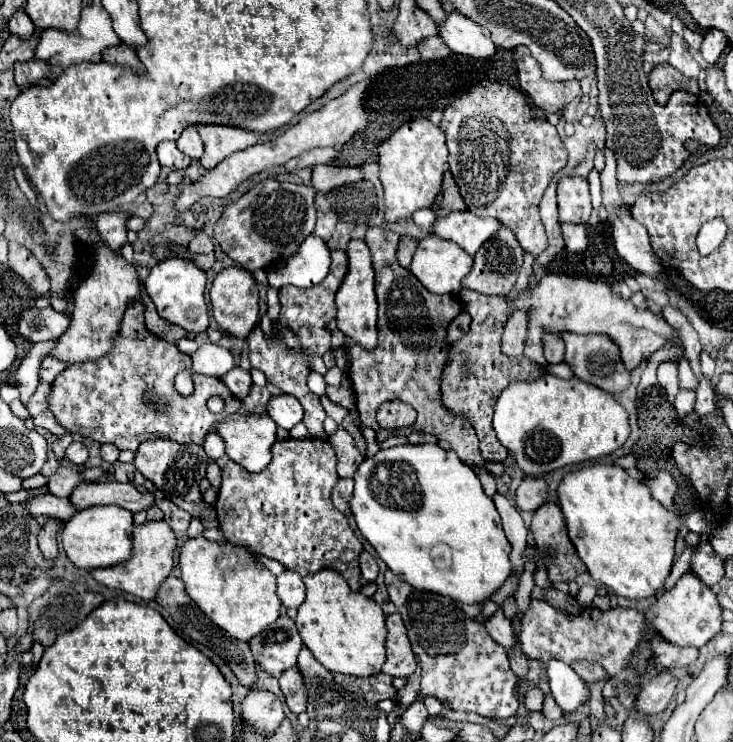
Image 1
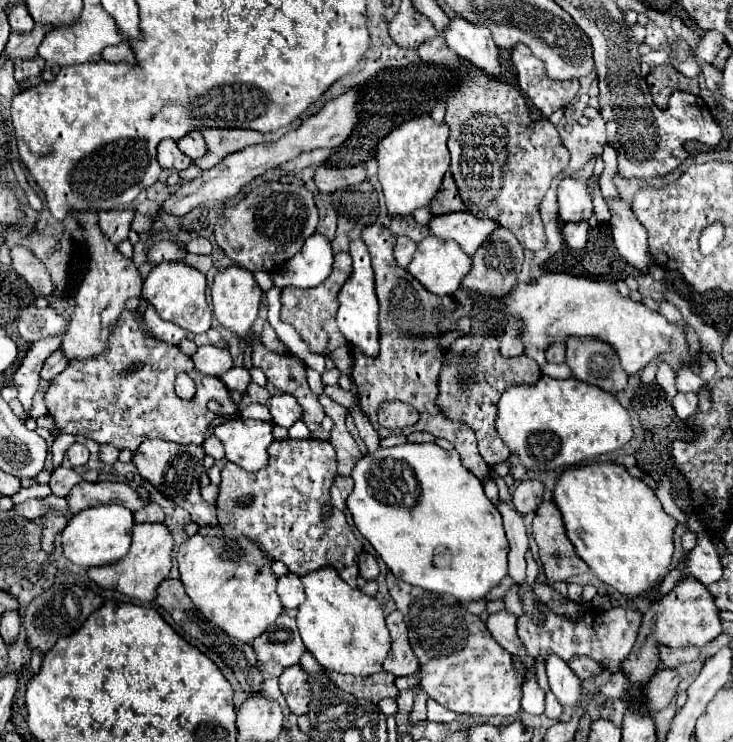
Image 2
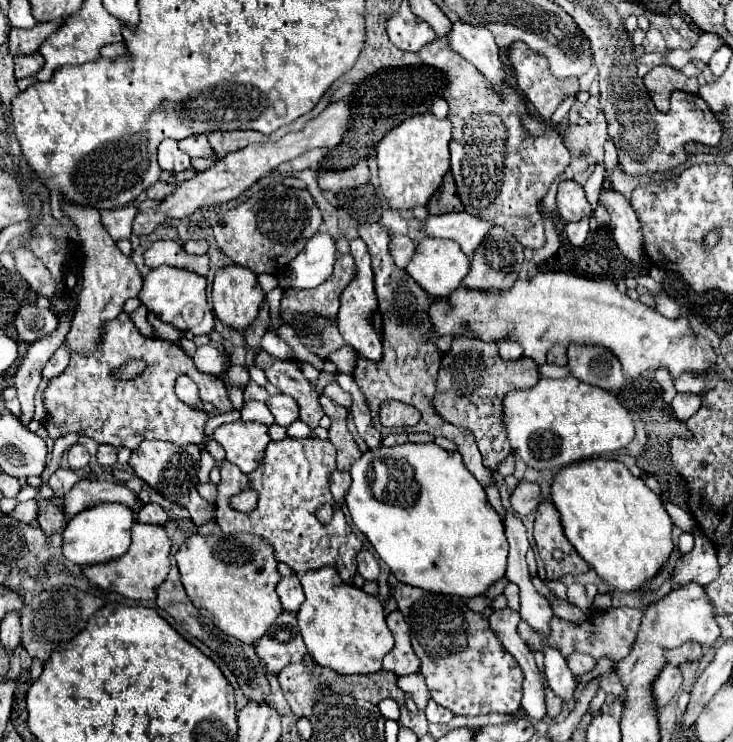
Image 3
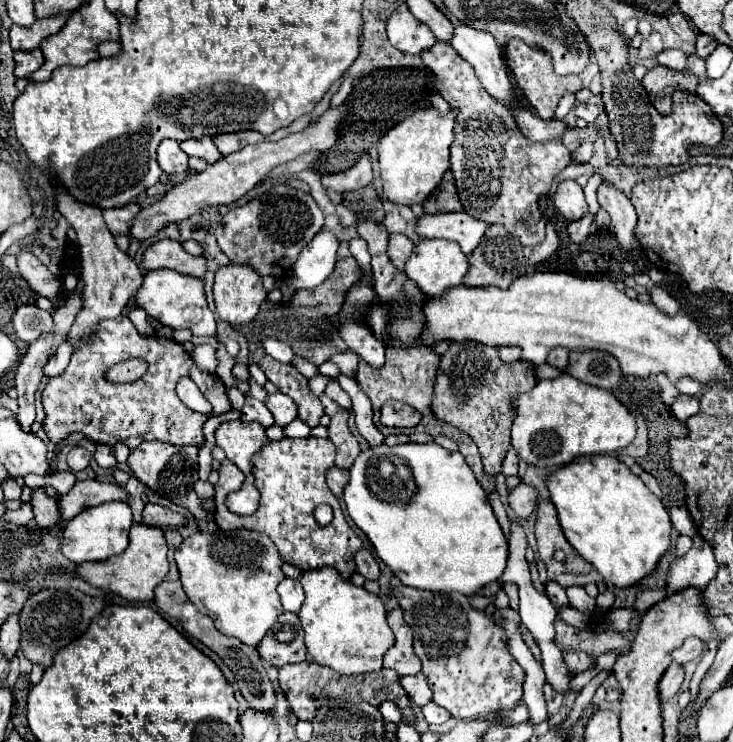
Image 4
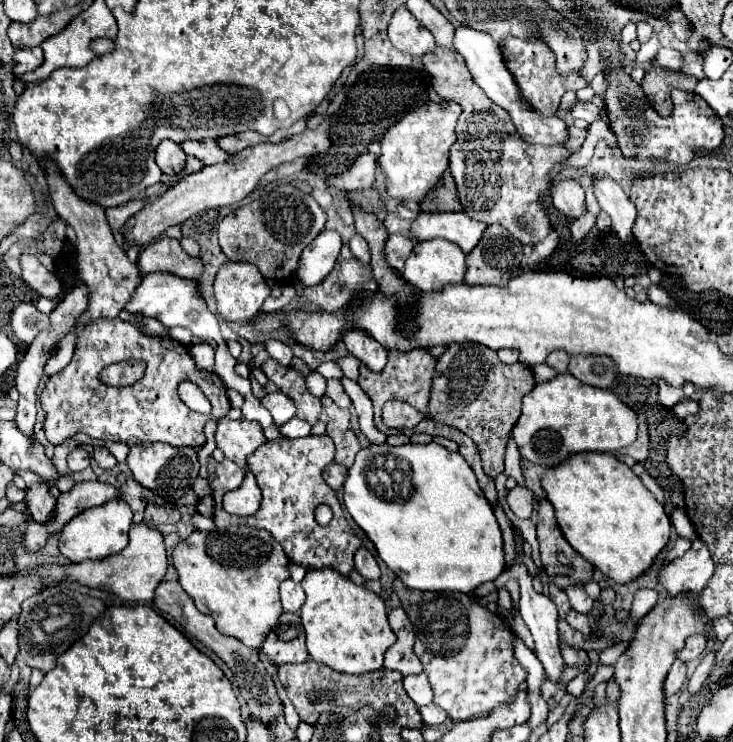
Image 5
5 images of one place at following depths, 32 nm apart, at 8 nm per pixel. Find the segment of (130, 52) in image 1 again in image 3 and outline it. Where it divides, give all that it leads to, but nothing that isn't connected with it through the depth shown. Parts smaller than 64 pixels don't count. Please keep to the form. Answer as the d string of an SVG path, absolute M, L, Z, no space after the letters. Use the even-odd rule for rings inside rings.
M123 42L105 45L100 50L101 57L111 60L116 60L124 56L124 54L126 54L126 47Z

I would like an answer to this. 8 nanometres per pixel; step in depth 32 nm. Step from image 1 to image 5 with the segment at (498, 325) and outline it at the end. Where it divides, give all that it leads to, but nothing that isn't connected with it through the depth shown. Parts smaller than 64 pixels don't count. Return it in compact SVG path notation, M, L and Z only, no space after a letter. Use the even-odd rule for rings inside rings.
M472 344L464 354L458 354L460 350L462 346L452 346L454 354L448 354L446 350L438 358L426 416L470 436L480 450L484 472L490 478L496 478L504 472L504 448L508 444L508 434L520 416L520 400L536 382L528 364L502 364L498 354L486 346Z

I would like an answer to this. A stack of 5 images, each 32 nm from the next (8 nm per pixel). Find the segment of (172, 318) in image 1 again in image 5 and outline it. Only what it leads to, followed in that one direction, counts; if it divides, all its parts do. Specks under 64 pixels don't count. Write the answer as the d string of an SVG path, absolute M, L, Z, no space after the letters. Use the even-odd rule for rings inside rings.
M164 272L148 274L148 276L144 276L140 280L140 284L136 286L136 292L132 294L132 300L128 300L128 304L124 308L130 314L142 314L142 316L156 318L166 328L182 326L182 328L192 330L192 334L198 336L198 338L220 340L218 320L208 310L206 302L200 298L200 290L198 290L198 282L196 280L186 280L186 278L178 278L174 274L164 274Z

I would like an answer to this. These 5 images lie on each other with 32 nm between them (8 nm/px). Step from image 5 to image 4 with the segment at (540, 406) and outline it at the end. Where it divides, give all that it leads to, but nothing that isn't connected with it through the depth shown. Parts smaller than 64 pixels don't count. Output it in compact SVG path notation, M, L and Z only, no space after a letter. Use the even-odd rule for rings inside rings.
M560 374L554 380L540 380L530 392L522 394L516 402L516 420L512 424L512 446L518 450L518 456L526 464L534 464L540 468L556 470L576 456L584 454L608 454L620 448L626 448L636 438L636 422L630 410L618 402L618 398L602 388L588 386L576 380L570 374Z

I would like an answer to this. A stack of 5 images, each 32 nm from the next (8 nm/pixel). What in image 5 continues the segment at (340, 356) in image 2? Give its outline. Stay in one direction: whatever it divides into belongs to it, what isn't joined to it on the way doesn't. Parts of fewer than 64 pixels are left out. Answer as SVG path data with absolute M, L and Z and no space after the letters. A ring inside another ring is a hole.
M347 355L340 358L337 363L340 366L344 376L353 381L358 380L360 361L357 358L354 358L352 355Z

